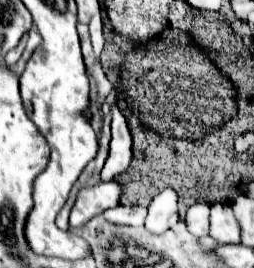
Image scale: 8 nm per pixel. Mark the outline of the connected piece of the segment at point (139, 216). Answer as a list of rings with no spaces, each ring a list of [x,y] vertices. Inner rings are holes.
[[[116,206],[104,212],[104,220],[118,226],[134,226],[140,228],[146,218],[146,208],[142,206]]]

